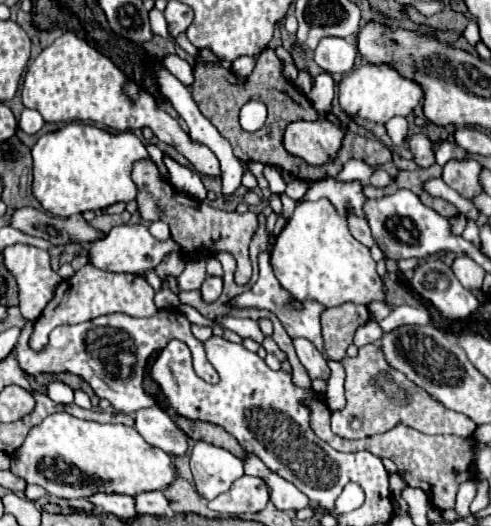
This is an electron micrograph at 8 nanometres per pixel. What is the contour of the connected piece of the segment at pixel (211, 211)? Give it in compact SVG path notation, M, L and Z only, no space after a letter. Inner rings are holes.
M152 160L136 162L132 178L134 178L136 184L142 184L142 188L138 192L138 198L136 198L138 212L140 212L142 220L146 220L146 222L164 220L170 226L174 242L180 246L180 252L186 258L196 258L200 250L202 250L202 254L208 254L208 256L214 256L218 252L232 254L238 262L238 268L236 268L236 274L234 274L236 284L244 286L244 284L250 282L252 265L248 244L250 244L250 240L256 232L256 224L258 224L258 216L254 212L238 214L238 212L218 210L218 208L210 206L208 202L192 200L190 196L184 196L182 192L176 192L176 188L172 188L172 184L162 178L158 166ZM158 208L164 208L164 214L160 214Z

